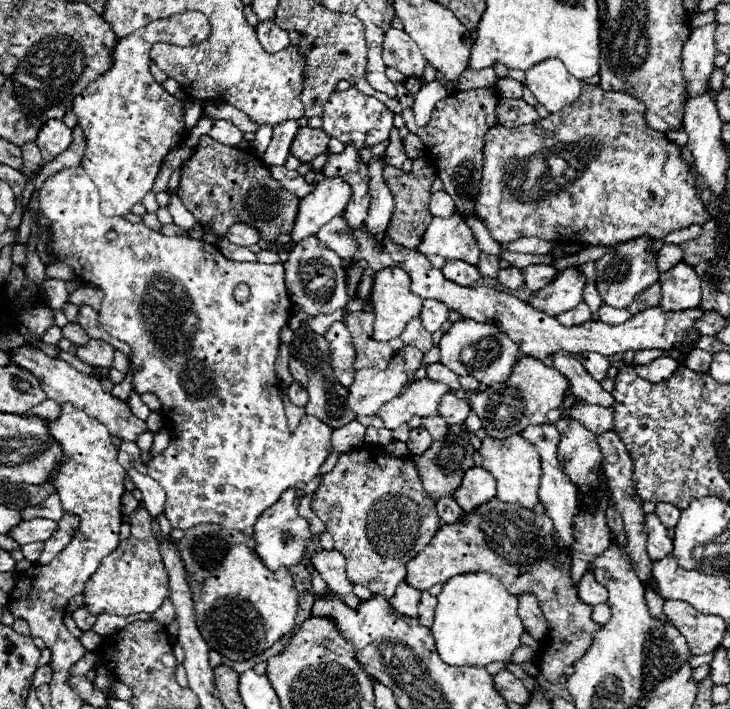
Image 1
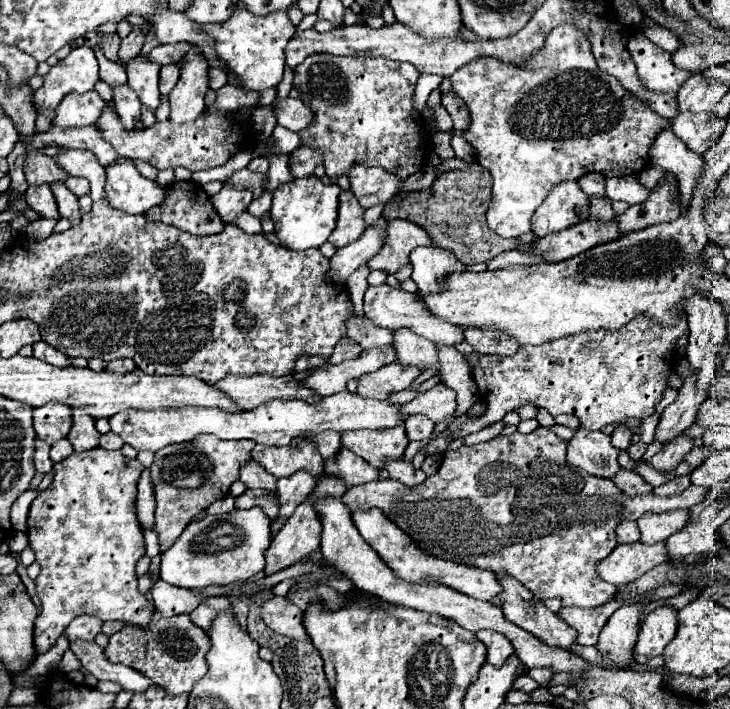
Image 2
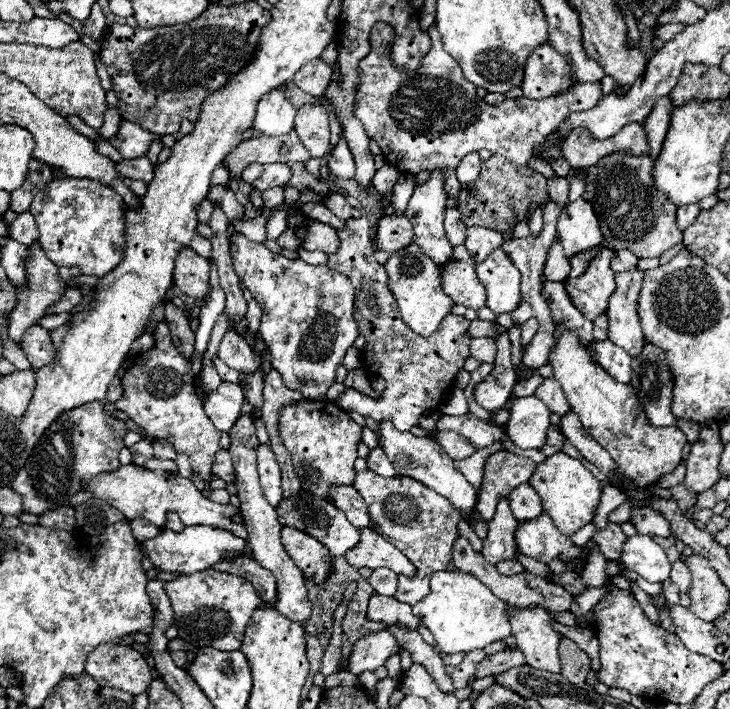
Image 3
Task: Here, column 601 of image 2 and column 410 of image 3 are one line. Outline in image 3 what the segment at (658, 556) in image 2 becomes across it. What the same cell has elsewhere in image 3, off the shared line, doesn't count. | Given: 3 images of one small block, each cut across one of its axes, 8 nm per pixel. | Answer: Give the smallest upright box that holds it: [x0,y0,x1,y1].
[344,528,414,576]

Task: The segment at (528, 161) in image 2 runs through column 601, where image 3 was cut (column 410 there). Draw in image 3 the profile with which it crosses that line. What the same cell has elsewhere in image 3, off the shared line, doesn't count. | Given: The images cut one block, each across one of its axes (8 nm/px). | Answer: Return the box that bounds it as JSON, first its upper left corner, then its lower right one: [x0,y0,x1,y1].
[356,22,602,199]

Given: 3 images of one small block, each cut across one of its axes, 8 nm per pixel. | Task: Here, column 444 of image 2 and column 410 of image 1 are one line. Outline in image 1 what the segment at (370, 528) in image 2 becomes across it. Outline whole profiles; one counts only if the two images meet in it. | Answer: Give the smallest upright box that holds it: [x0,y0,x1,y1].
[404,498,602,684]

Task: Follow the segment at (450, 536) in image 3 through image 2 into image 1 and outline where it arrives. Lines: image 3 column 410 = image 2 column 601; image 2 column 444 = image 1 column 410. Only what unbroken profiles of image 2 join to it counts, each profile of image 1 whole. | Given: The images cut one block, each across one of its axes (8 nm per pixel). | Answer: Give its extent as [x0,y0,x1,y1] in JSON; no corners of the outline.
[310,446,440,598]

